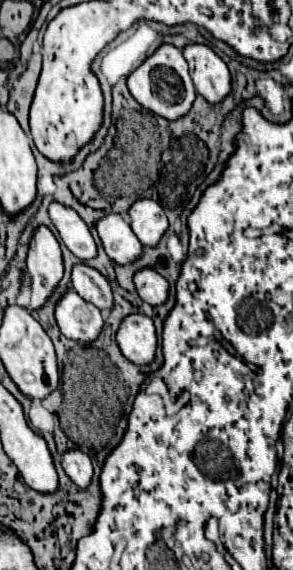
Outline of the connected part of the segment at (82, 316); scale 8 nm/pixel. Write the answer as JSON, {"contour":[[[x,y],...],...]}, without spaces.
{"contour":[[[72,288],[64,294],[64,298],[56,306],[56,320],[60,326],[60,332],[70,338],[84,344],[94,342],[104,326],[100,310],[80,298]]]}

